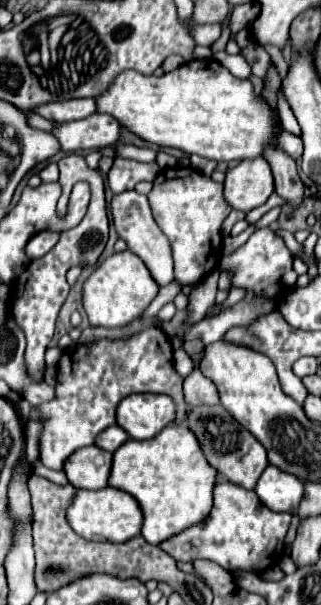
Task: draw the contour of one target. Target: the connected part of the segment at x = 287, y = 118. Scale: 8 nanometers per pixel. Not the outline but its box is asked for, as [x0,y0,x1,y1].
[279,92,301,137]

